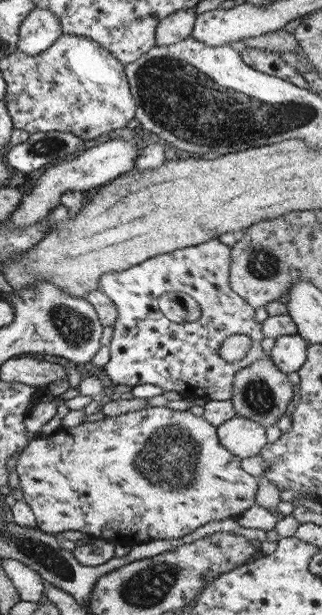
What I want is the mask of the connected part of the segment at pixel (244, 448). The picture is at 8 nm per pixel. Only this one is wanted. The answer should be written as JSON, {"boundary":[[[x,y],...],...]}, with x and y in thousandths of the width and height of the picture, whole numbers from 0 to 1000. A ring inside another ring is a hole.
{"boundary":[[[733,675],[671,698],[686,724],[724,740],[761,746],[804,738],[832,715],[826,699],[798,685],[745,676]]]}

